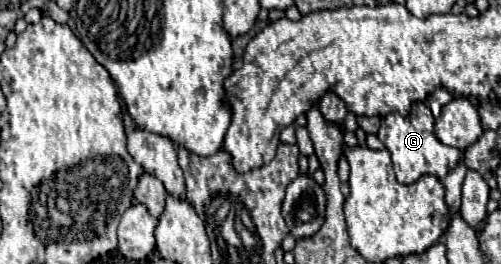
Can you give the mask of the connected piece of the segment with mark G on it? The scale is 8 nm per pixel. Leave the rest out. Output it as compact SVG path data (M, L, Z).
M422 102L414 104L408 116L400 116L398 112L384 116L378 130L378 138L390 150L396 178L402 184L412 184L424 174L434 174L442 180L448 170L452 170L462 158L460 150L444 146L442 142L438 142L438 138L434 138L434 116L430 114L430 108L426 108Z

